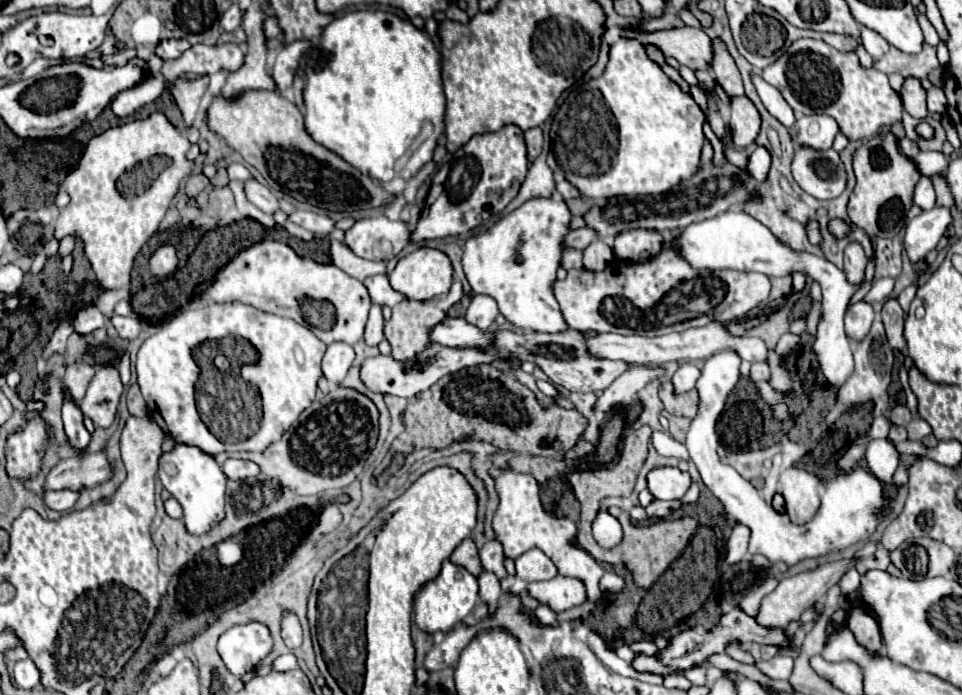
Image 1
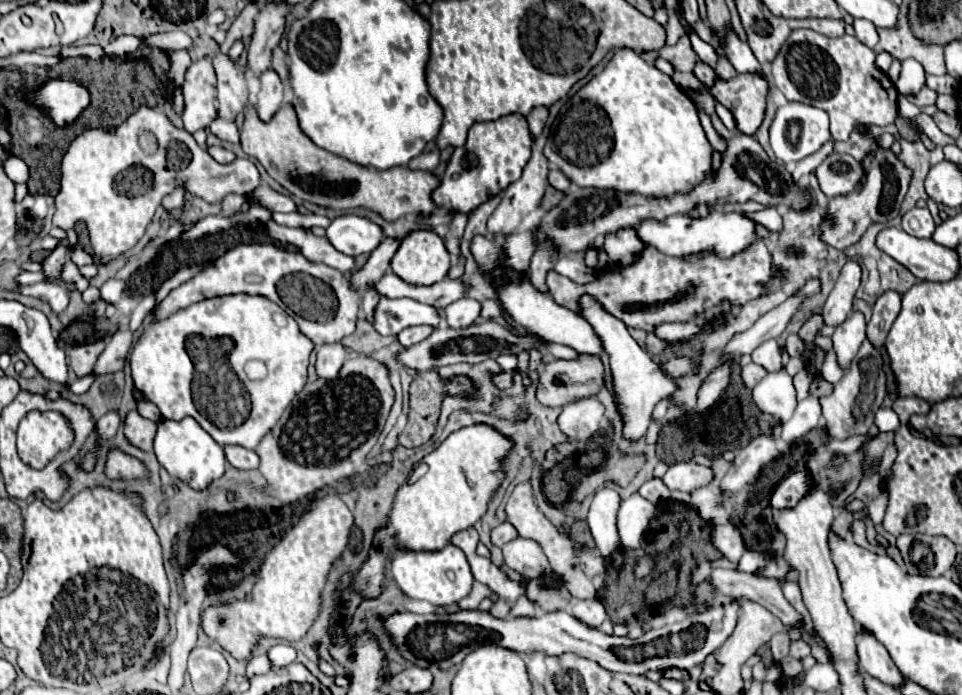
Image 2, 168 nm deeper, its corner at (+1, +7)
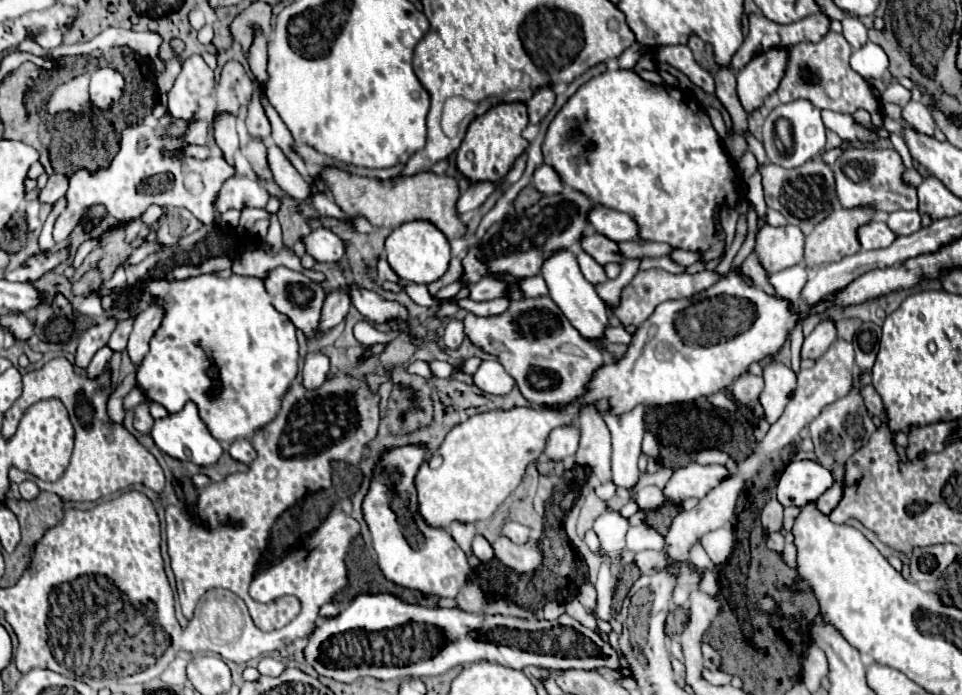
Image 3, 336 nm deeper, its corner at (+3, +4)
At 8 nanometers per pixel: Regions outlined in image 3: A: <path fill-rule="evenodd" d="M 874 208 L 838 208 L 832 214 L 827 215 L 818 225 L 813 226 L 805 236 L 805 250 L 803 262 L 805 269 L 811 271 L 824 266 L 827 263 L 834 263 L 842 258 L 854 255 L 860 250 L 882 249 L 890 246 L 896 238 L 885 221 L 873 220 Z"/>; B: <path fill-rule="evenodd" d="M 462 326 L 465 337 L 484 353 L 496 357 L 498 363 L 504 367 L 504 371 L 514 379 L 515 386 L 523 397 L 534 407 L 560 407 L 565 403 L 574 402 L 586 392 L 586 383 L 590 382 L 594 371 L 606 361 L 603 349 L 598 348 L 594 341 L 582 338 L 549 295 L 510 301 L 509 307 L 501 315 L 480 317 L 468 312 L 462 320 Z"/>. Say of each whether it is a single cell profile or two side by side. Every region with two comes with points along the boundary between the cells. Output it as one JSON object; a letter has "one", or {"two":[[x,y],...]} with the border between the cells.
{"A":{"two":[[872,220],[865,222],[856,230],[857,240],[861,249]]},"B":"one"}

